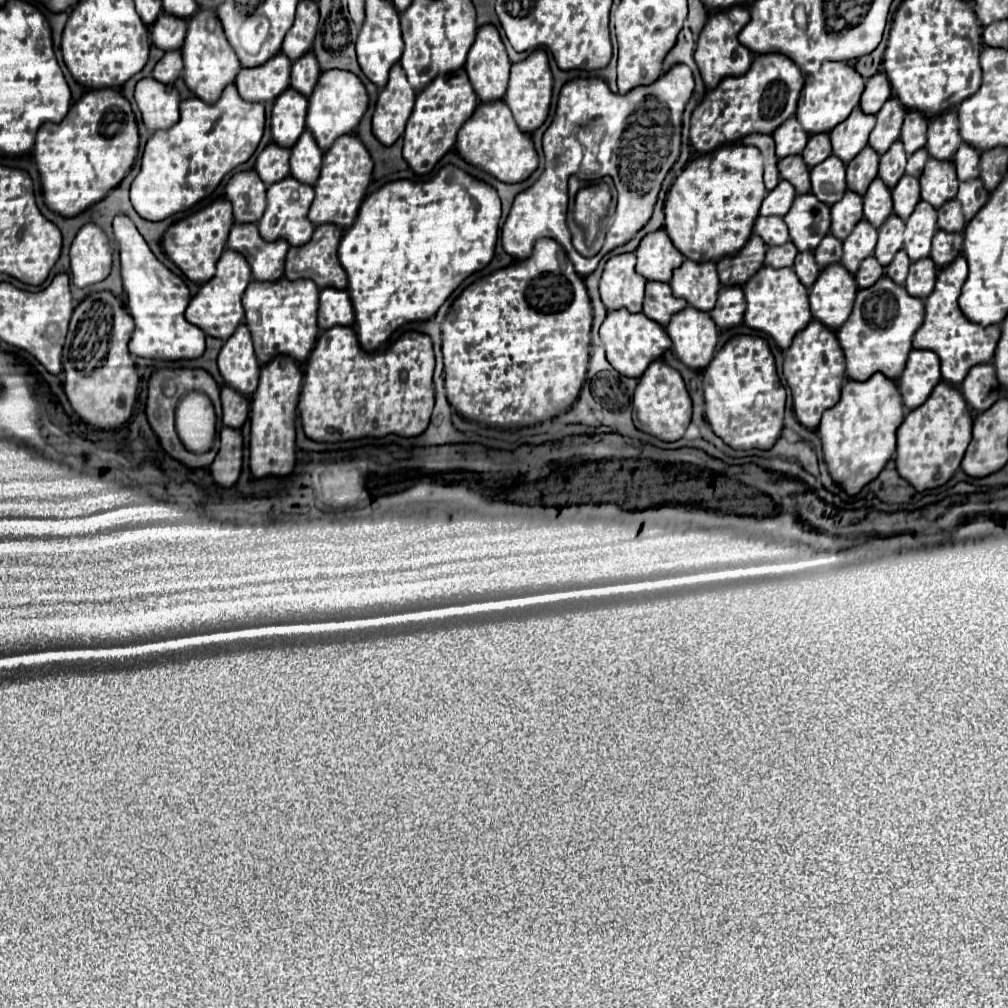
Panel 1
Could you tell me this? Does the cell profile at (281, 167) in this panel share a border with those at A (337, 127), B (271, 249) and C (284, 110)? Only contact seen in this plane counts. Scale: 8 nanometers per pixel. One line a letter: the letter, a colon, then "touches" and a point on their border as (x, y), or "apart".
A: apart
B: apart
C: touches (280, 145)

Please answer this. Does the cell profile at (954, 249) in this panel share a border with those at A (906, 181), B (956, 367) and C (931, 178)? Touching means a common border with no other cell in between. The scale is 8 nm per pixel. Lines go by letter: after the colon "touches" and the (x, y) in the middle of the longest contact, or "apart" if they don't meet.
A: apart
B: touches (951, 262)
C: apart

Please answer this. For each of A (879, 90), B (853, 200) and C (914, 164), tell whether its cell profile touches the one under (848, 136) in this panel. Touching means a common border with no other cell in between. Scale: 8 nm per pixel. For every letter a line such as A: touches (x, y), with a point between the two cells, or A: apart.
A: touches (865, 112)
B: apart
C: apart

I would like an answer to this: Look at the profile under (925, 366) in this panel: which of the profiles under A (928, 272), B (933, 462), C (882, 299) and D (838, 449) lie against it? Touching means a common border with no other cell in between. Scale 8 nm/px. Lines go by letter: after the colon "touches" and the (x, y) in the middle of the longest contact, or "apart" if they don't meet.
A: apart
B: touches (927, 398)
C: touches (905, 364)
D: touches (901, 395)

